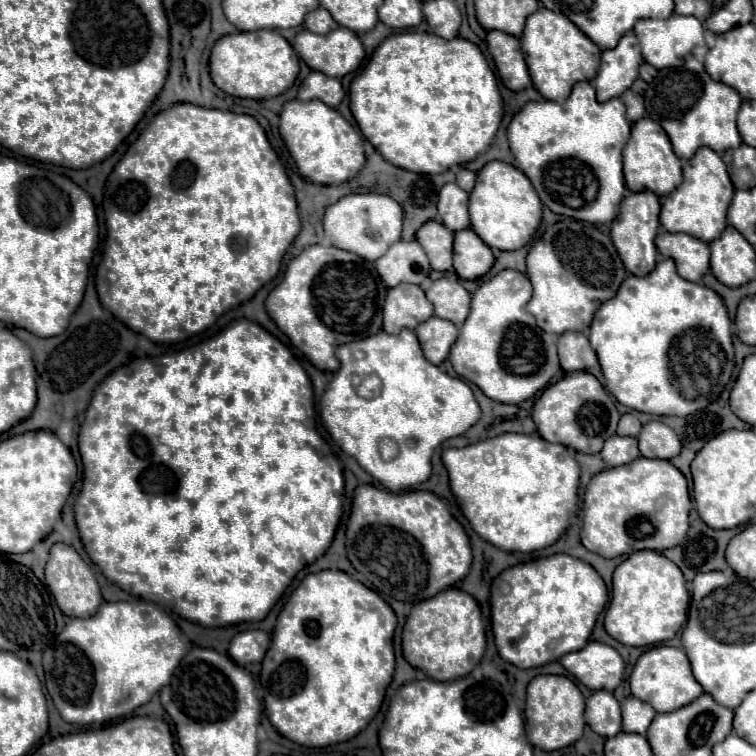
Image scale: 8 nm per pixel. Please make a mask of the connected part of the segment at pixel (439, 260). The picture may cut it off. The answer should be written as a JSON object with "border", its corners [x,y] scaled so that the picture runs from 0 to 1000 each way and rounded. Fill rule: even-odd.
{"border":[[[565,294],[552,304],[552,320],[567,339],[573,357],[597,357],[599,354],[599,307],[591,304],[583,294]]]}

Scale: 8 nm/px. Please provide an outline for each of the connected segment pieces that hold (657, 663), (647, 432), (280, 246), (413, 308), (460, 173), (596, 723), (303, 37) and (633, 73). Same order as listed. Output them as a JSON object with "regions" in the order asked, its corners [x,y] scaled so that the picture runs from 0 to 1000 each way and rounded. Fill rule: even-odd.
{"regions":[[[[866,854],[845,868],[835,897],[832,897],[835,918],[866,937],[866,942],[888,942],[896,939],[922,921],[930,918],[930,910],[922,905],[922,899],[914,892],[911,873],[901,857],[888,854]]],[[[858,558],[845,574],[845,595],[853,606],[888,608],[901,598],[901,582],[877,558]]],[[[231,138],[202,156],[202,161],[189,172],[189,177],[179,188],[171,192],[168,201],[157,212],[157,217],[144,230],[136,272],[142,286],[142,317],[139,317],[136,344],[128,352],[131,397],[149,418],[165,426],[173,437],[200,447],[202,452],[239,452],[250,447],[245,444],[247,439],[242,439],[247,437],[250,426],[255,437],[258,434],[263,437],[266,429],[279,429],[287,423],[290,415],[300,413],[308,405],[316,405],[324,397],[332,397],[348,376],[364,368],[364,362],[372,354],[374,336],[380,333],[382,323],[390,317],[398,302],[393,267],[390,267],[390,249],[385,246],[377,230],[377,222],[372,220],[366,204],[361,201],[351,180],[351,172],[343,167],[343,161],[327,151],[308,151],[308,148],[269,143],[258,138]]],[[[528,376],[515,384],[507,405],[507,437],[528,442],[533,434],[549,434],[573,418],[570,399],[552,376]]],[[[607,222],[607,225],[604,225],[604,243],[607,243],[615,254],[623,254],[623,249],[628,246],[628,235],[631,235],[631,230],[623,228],[623,225],[618,225],[618,222]]],[[[790,913],[776,923],[774,955],[784,968],[806,976],[821,966],[821,939],[816,923],[803,913]]],[[[451,34],[430,48],[398,40],[390,48],[388,63],[409,90],[443,103],[454,103],[456,98],[470,95],[483,77],[483,63],[475,48]]],[[[829,42],[813,63],[800,66],[795,74],[795,90],[787,103],[790,132],[803,135],[835,116],[835,111],[845,101],[848,82],[851,77],[843,48],[837,42]]]]}

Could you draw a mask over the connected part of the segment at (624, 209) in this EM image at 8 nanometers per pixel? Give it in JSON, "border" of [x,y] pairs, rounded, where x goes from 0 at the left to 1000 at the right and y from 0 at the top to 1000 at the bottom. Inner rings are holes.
{"border":[[[835,254],[824,262],[824,270],[819,275],[819,286],[808,295],[807,312],[827,354],[840,365],[853,365],[866,354],[869,347],[869,328],[866,328],[866,312],[872,302],[872,280],[874,270],[872,262],[864,254]]]}

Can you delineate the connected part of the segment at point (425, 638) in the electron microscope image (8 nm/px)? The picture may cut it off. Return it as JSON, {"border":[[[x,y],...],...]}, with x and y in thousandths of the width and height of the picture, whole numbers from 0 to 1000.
{"border":[[[591,778],[578,788],[549,799],[530,847],[536,873],[581,902],[618,894],[634,878],[644,854],[636,807],[628,791],[607,778]]]}

